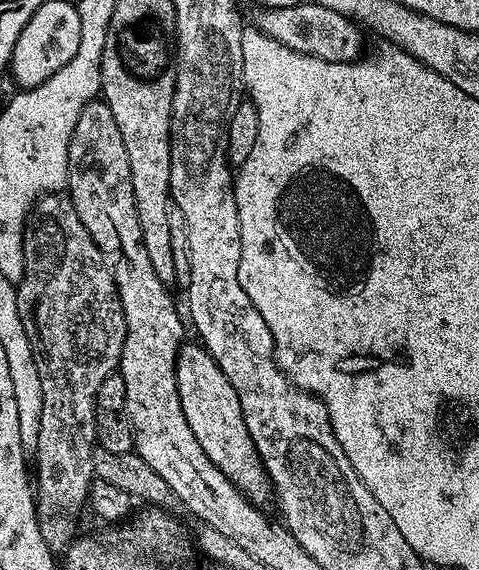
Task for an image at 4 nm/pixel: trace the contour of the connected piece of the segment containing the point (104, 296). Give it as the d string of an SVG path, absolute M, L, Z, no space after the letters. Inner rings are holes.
M53 193L51 195L41 195L32 206L32 211L28 214L28 222L24 224L24 276L16 289L16 300L18 301L18 313L22 317L22 325L28 334L28 340L32 346L32 352L38 365L38 377L42 377L42 425L38 429L38 449L34 452L36 467L34 463L34 483L36 496L36 516L42 529L42 537L46 540L46 545L54 553L67 552L72 540L77 538L78 531L74 525L76 513L83 505L89 502L90 492L95 476L94 454L97 451L96 442L96 394L106 381L120 366L122 357L122 345L126 341L126 317L122 313L122 301L118 297L116 282L112 276L112 268L104 259L103 253L94 245L90 233L86 233L86 225L78 217L74 209L72 200L64 193Z

